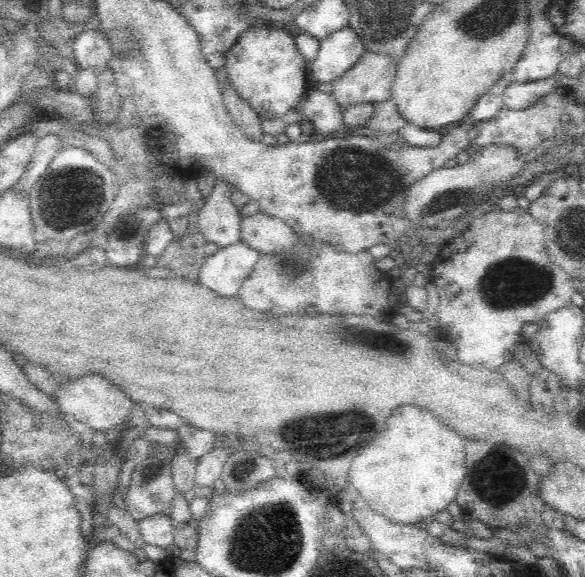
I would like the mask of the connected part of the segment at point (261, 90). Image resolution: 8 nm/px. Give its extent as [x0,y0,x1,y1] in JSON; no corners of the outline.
[226,21,310,121]

